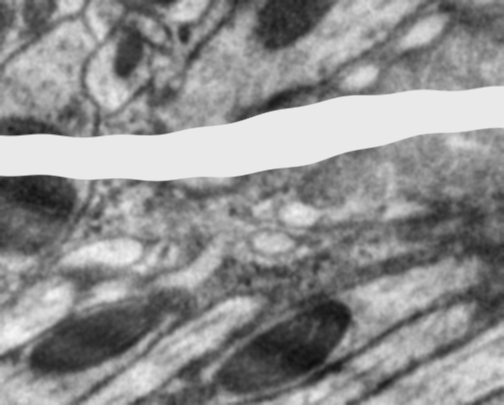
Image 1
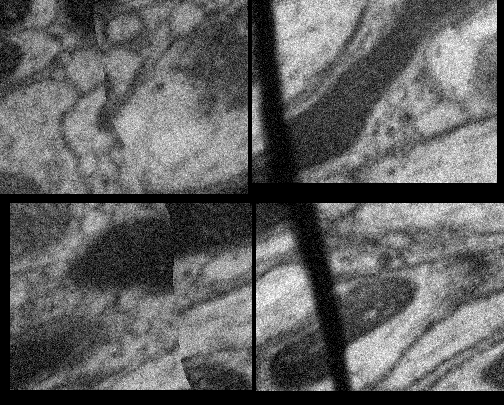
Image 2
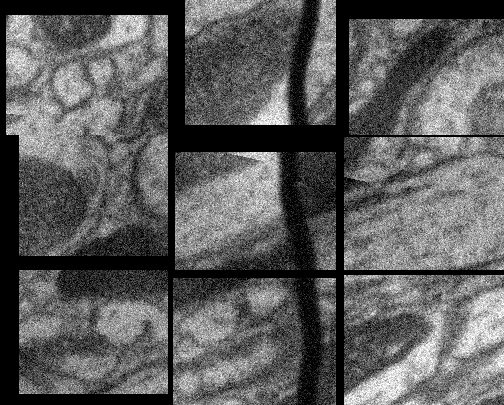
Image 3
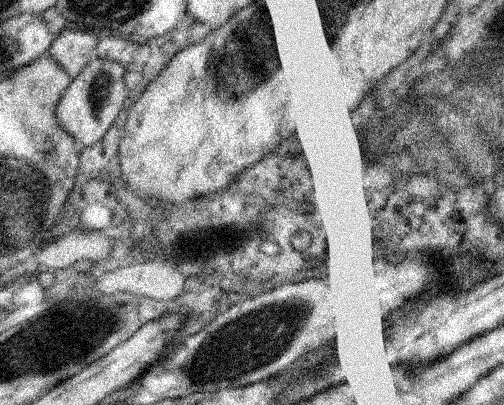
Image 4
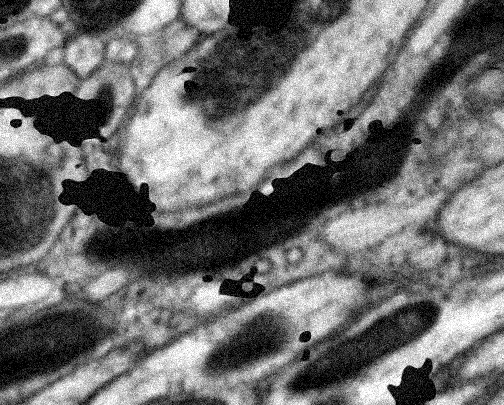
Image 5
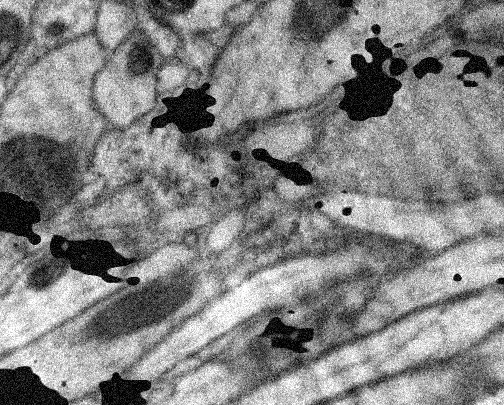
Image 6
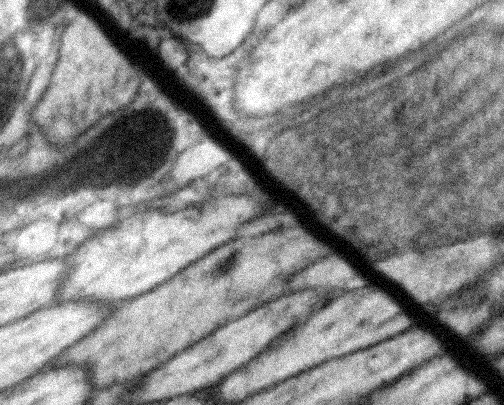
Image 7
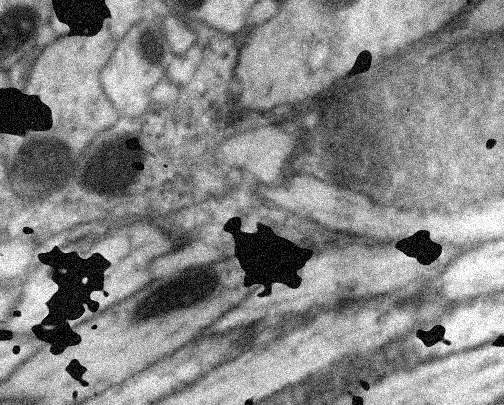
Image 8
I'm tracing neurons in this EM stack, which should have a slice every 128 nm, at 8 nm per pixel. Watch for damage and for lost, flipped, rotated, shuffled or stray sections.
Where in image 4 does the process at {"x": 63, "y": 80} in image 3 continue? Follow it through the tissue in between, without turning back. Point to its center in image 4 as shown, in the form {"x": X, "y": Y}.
{"x": 73, "y": 48}

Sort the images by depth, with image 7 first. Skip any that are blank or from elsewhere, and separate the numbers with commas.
7, 8, 6, 1, 4, 5, 2, 3

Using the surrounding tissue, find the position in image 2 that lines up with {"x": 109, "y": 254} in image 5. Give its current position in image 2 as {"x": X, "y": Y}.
{"x": 141, "y": 248}

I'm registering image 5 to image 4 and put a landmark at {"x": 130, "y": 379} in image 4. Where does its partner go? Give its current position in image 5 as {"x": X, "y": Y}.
{"x": 140, "y": 375}

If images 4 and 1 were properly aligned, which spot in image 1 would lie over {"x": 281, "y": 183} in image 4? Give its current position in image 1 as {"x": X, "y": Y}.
{"x": 306, "y": 200}

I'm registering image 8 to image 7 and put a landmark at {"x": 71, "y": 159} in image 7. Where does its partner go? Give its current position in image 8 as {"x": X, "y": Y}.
{"x": 59, "y": 171}

